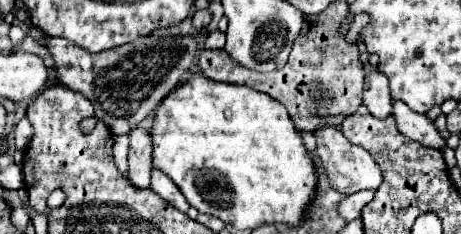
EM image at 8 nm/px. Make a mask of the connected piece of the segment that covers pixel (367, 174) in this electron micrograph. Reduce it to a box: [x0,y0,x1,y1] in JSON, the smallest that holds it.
[312,124,382,194]

